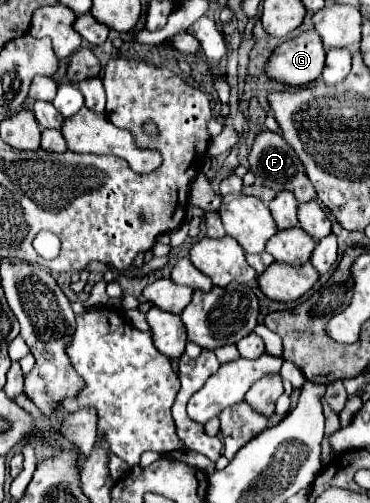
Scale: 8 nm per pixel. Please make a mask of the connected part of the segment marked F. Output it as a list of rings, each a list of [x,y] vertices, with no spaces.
[[[264,130],[262,134],[258,134],[258,138],[254,140],[252,150],[248,154],[248,162],[250,162],[250,170],[254,172],[254,176],[264,186],[274,188],[276,192],[290,190],[290,192],[294,192],[294,196],[296,196],[298,202],[310,202],[310,200],[316,198],[316,190],[310,184],[308,176],[306,176],[306,172],[302,168],[302,162],[298,160],[296,152],[286,144],[286,140],[280,134],[274,134],[274,132],[268,132],[268,130]]]

